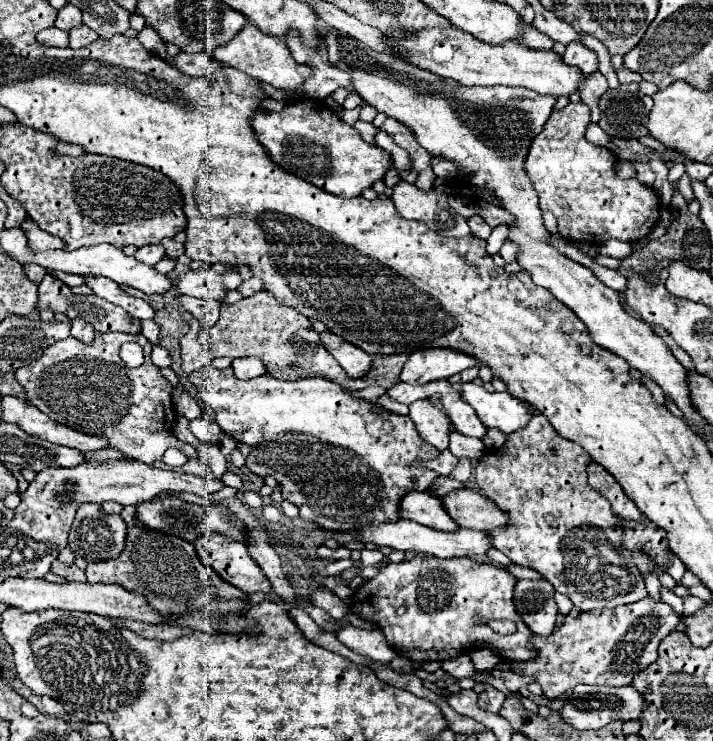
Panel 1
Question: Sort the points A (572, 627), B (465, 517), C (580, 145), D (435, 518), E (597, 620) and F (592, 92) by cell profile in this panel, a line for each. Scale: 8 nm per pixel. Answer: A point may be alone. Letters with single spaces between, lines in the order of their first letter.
A E
B
C
D
F

